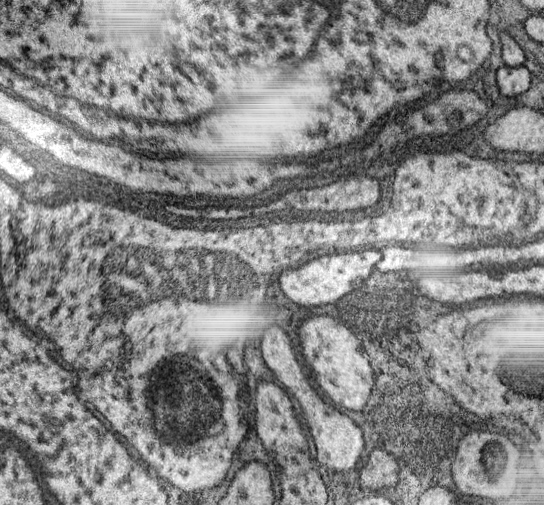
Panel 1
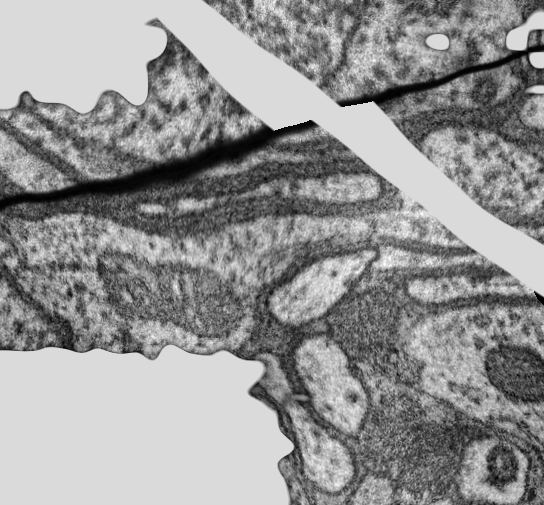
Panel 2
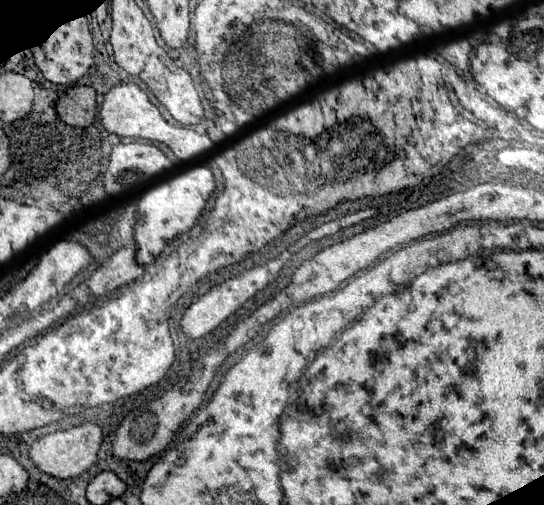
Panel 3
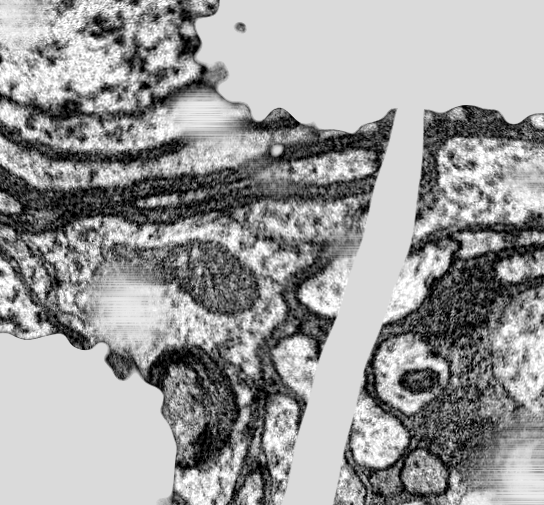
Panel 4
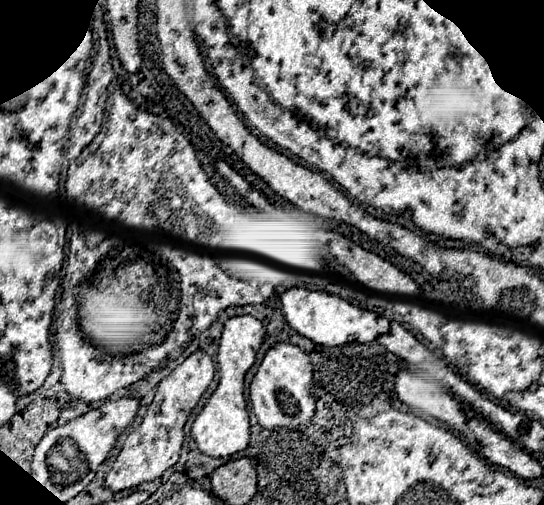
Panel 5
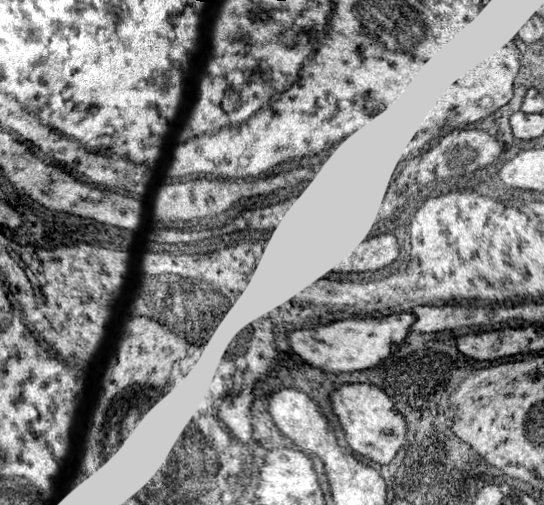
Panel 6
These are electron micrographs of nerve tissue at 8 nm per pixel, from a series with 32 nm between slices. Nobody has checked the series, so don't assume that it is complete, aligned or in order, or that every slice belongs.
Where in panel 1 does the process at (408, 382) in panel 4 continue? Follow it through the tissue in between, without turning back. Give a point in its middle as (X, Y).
(342, 370)

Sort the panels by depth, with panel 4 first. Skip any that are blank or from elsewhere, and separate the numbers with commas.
4, 5, 3, 6, 2, 1

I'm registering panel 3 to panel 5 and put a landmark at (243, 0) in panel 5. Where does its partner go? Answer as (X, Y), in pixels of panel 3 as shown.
(532, 273)

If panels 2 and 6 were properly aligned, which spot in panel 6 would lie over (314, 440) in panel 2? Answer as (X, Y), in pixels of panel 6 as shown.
(348, 475)

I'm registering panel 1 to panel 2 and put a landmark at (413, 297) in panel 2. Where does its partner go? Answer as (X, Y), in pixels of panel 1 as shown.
(432, 296)

